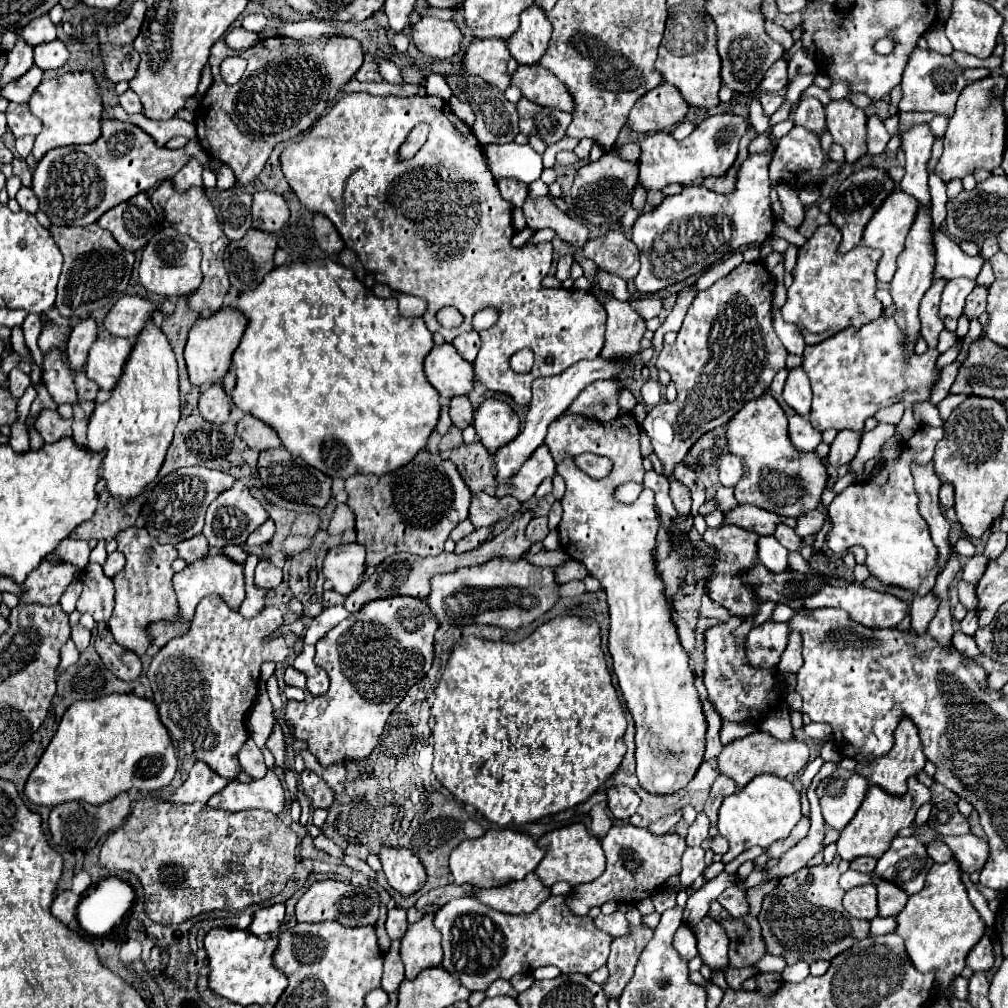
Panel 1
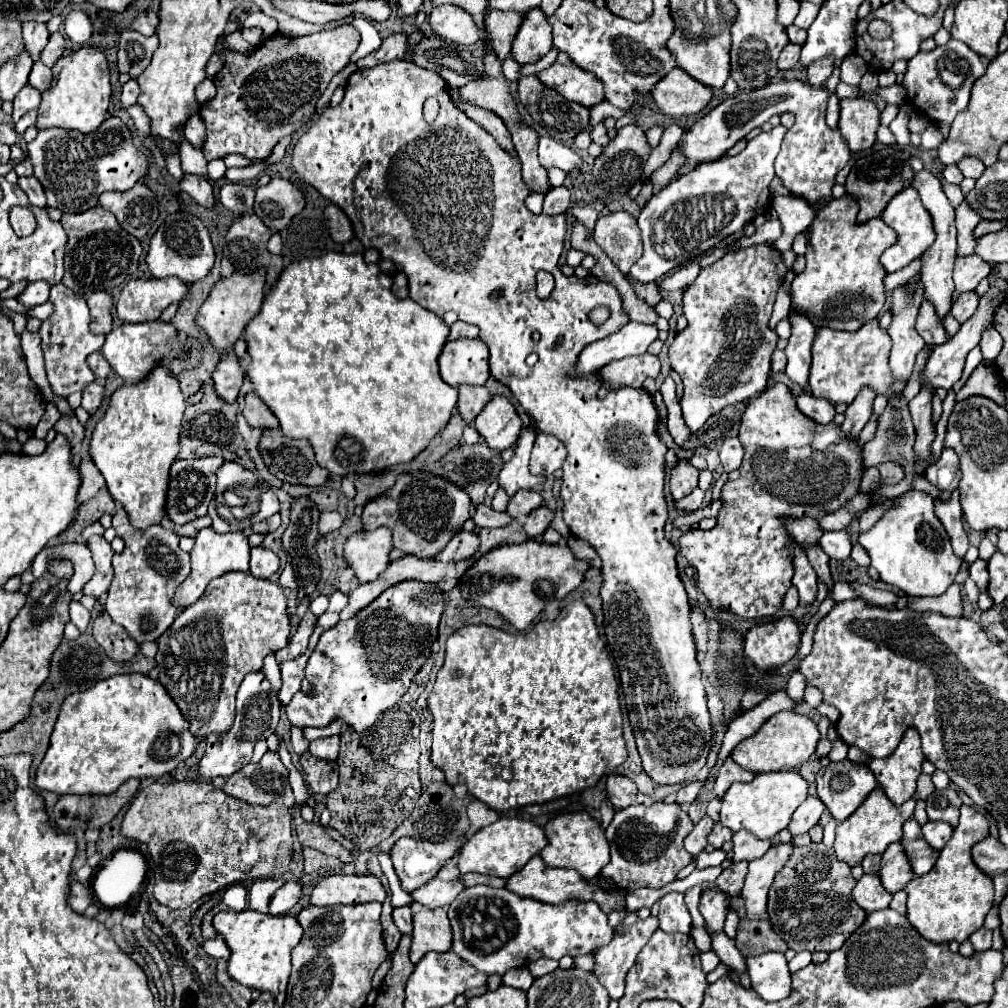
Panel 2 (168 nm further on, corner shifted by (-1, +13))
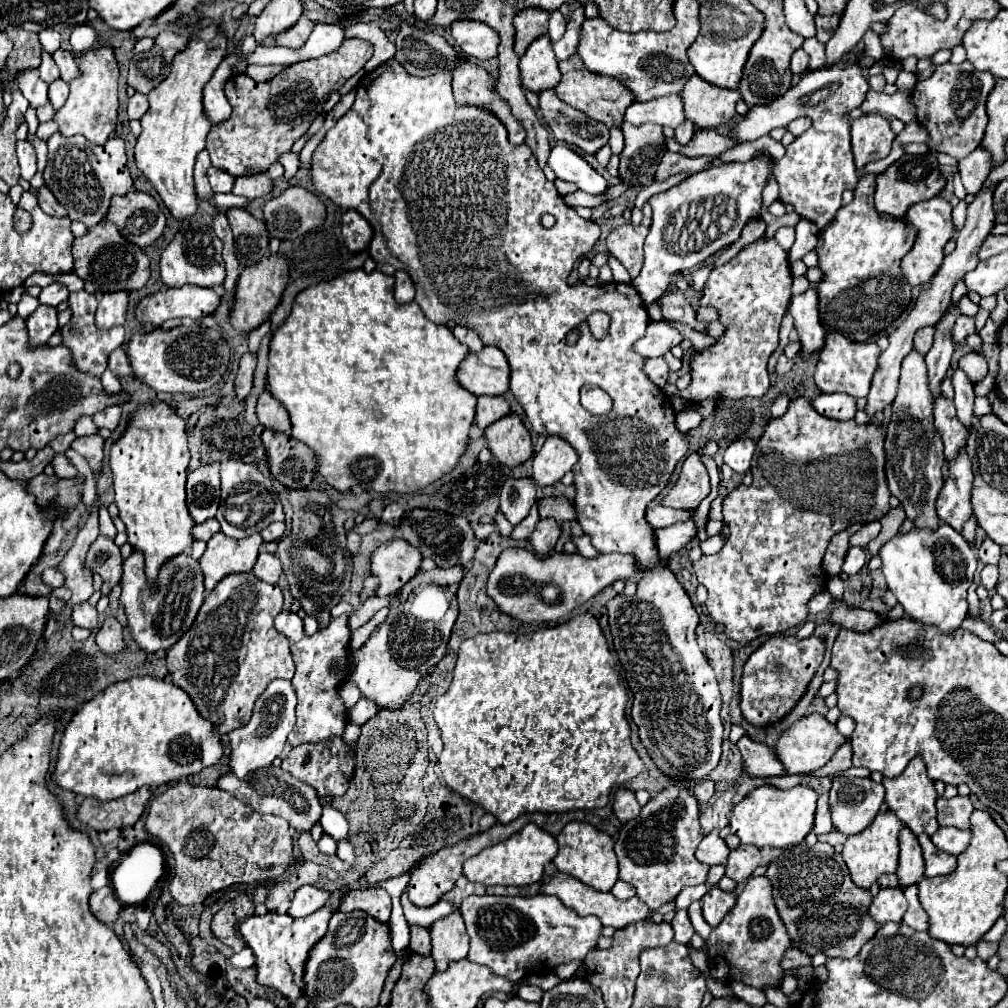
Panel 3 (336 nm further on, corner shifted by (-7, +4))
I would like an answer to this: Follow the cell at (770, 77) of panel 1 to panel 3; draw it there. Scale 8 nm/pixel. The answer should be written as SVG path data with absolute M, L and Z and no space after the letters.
M802 48L794 52L794 56L792 56L792 64L790 64L790 70L792 70L794 74L804 74L804 72L808 70L808 54L806 54Z

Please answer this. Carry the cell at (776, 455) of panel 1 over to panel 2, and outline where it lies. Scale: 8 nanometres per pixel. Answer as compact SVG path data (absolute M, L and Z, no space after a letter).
M774 383L758 397L750 399L740 423L740 435L744 447L744 461L740 467L740 477L722 487L720 499L724 501L724 509L718 513L718 521L710 531L686 531L682 535L682 555L690 561L698 571L698 589L706 595L712 607L726 609L742 619L770 617L782 607L782 597L792 585L792 559L788 557L784 545L788 531L782 527L780 517L822 517L826 513L836 511L858 493L858 481L864 471L862 467L862 449L852 445L850 439L840 435L836 427L836 441L826 445L824 449L816 449L818 441L818 425L806 419L796 409L796 399L784 383Z

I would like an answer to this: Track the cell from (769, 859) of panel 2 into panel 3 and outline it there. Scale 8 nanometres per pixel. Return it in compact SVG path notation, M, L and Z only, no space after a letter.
M766 876L750 878L744 890L738 894L734 908L724 916L724 920L712 928L710 938L704 940L704 952L710 966L710 976L728 984L742 982L754 988L780 988L786 972L780 966L784 950L792 946L788 930L780 920L774 900L772 886Z

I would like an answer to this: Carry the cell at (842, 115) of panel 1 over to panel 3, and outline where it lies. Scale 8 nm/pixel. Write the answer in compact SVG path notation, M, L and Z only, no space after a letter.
M864 114L862 118L852 120L852 152L856 168L860 170L874 160L886 158L894 138L890 122L880 114Z

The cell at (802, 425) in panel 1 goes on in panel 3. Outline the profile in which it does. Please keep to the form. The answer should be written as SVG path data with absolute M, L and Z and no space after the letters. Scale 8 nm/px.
M834 392L834 394L820 394L812 400L816 412L832 418L832 420L850 420L856 414L856 400L848 394Z

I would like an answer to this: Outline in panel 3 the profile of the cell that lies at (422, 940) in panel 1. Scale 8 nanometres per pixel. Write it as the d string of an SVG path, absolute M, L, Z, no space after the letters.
M456 910L450 916L438 920L432 928L432 958L436 970L446 970L450 962L458 962L468 956L468 934L462 914Z

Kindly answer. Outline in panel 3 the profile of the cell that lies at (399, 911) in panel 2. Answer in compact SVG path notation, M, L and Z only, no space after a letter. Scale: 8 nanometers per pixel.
M410 926L410 934L412 934L412 944L410 950L422 956L430 956L430 932L428 928L422 926Z

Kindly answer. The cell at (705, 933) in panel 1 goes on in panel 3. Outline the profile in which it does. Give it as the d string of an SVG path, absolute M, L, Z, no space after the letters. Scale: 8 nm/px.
M712 886L702 898L702 912L710 926L718 926L724 914L728 914L732 906L734 906L734 896L730 892L720 890L718 886Z

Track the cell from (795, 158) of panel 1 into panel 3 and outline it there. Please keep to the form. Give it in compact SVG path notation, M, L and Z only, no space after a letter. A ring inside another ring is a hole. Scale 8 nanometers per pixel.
M848 56L836 66L822 66L814 72L806 72L802 80L792 86L782 98L774 100L768 106L754 106L736 124L732 138L742 144L746 140L756 140L778 126L788 126L794 118L810 116L812 126L788 146L786 156L776 160L776 180L780 184L780 202L796 206L794 212L802 218L814 222L820 230L826 228L842 206L842 192L854 190L858 182L856 166L850 150L850 110L858 108L868 90L868 78L862 72L860 58L848 64ZM832 148L832 152L830 152Z

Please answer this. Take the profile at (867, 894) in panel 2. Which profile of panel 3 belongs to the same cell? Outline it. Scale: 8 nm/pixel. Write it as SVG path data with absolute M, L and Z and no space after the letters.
M882 888L878 892L878 896L872 900L868 914L878 924L886 924L886 922L898 922L900 924L906 908L908 908L908 902L904 898L902 888Z

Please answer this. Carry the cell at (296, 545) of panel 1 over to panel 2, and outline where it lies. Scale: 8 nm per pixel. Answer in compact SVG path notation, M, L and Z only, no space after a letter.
M332 511L332 513L322 513L320 515L320 521L318 521L318 533L320 535L326 535L326 533L332 533L336 531L340 525L342 525L342 515Z

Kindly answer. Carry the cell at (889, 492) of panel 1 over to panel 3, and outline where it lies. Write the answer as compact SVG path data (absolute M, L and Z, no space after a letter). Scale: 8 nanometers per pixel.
M948 524L940 526L936 532L932 530L910 530L908 534L896 534L886 546L880 550L882 558L882 572L886 576L888 588L896 596L896 600L902 604L906 616L910 616L916 622L922 622L926 626L936 626L940 634L952 634L956 632L962 622L968 616L968 602L966 602L966 590L972 584L972 576L976 570L976 556L970 548L970 544Z

